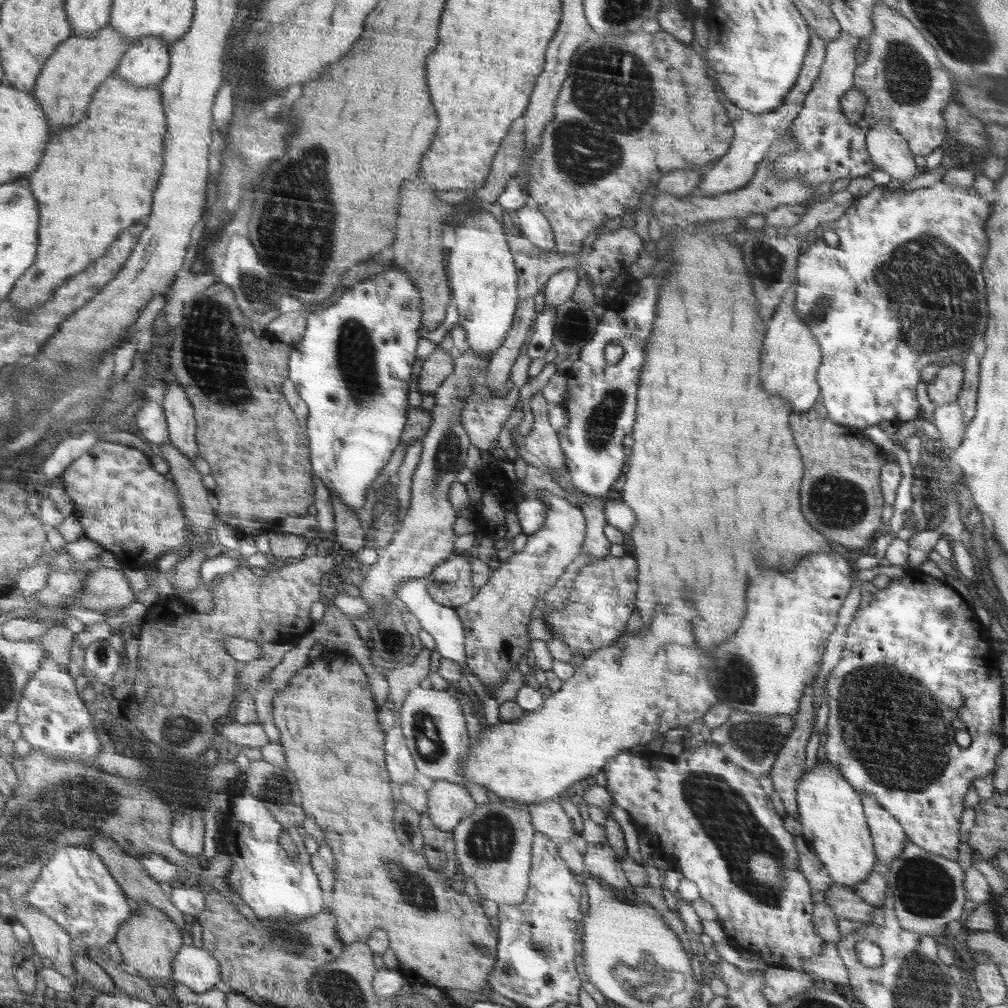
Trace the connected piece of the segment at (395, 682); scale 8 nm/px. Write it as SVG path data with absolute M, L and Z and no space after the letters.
M423 646L421 652L414 658L414 662L403 665L402 668L396 664L396 668L385 672L385 678L389 682L388 698L394 704L394 712L399 712L408 693L418 687L428 674L432 674L430 659L431 651Z

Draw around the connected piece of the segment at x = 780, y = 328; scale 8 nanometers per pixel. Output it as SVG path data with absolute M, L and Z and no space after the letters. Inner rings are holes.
M781 302L777 308L768 322L768 338L764 338L764 388L792 402L794 412L808 413L822 394L818 382L822 347L793 304Z

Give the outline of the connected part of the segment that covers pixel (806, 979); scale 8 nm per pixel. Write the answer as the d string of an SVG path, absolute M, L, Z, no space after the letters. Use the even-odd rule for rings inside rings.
M769 966L763 977L767 979L767 988L763 992L775 1005L788 1002L814 986L813 976L788 967Z

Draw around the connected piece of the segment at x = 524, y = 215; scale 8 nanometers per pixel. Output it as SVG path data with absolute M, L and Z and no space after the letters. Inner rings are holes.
M525 204L522 208L513 212L518 216L518 228L540 252L552 252L556 245L554 229L549 219L530 204Z

